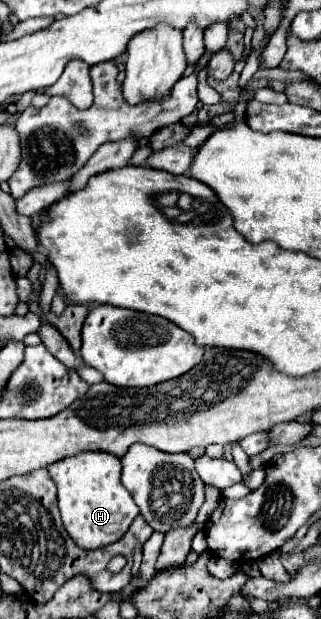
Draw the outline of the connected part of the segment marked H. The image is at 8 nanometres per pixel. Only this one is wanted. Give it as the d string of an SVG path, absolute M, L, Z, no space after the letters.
M84 451L72 459L62 459L48 467L52 479L58 485L58 509L62 515L64 529L70 539L88 551L116 543L126 535L132 521L140 515L130 491L122 485L120 473L122 463L114 455L100 451Z

